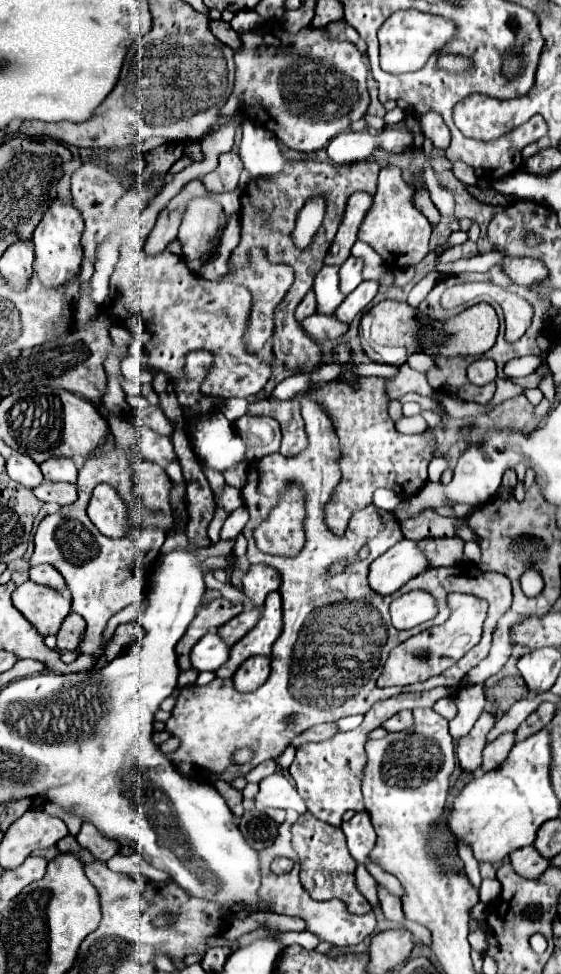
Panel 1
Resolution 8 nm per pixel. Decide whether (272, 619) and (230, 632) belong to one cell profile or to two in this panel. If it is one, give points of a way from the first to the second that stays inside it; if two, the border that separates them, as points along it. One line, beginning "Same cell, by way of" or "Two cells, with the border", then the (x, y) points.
Two cells, with the border (230, 648), (258, 624), (263, 615), (262, 609)

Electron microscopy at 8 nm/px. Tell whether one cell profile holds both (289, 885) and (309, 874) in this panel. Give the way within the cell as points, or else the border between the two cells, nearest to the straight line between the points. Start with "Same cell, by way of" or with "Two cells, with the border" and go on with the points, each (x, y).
Two cells, with the border (292, 823), (290, 829), (291, 842), (294, 851), (298, 854), (300, 866), (299, 880), (302, 887), (316, 901), (339, 899), (344, 903), (349, 912)

